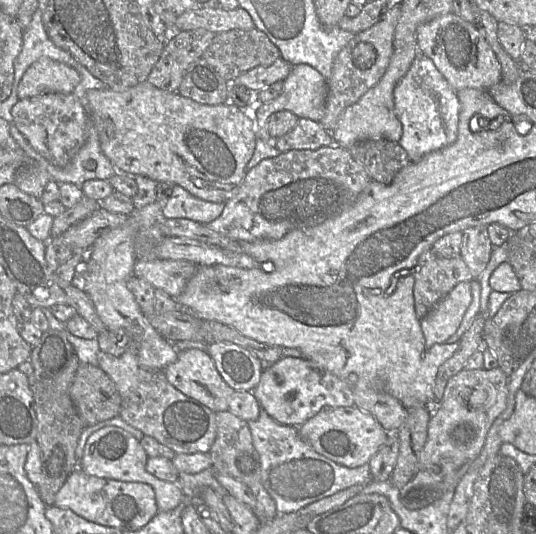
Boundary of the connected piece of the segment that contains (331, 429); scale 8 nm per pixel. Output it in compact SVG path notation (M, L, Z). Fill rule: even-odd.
M356 405L325 407L298 429L301 438L317 453L348 468L368 464L389 434L372 414Z

